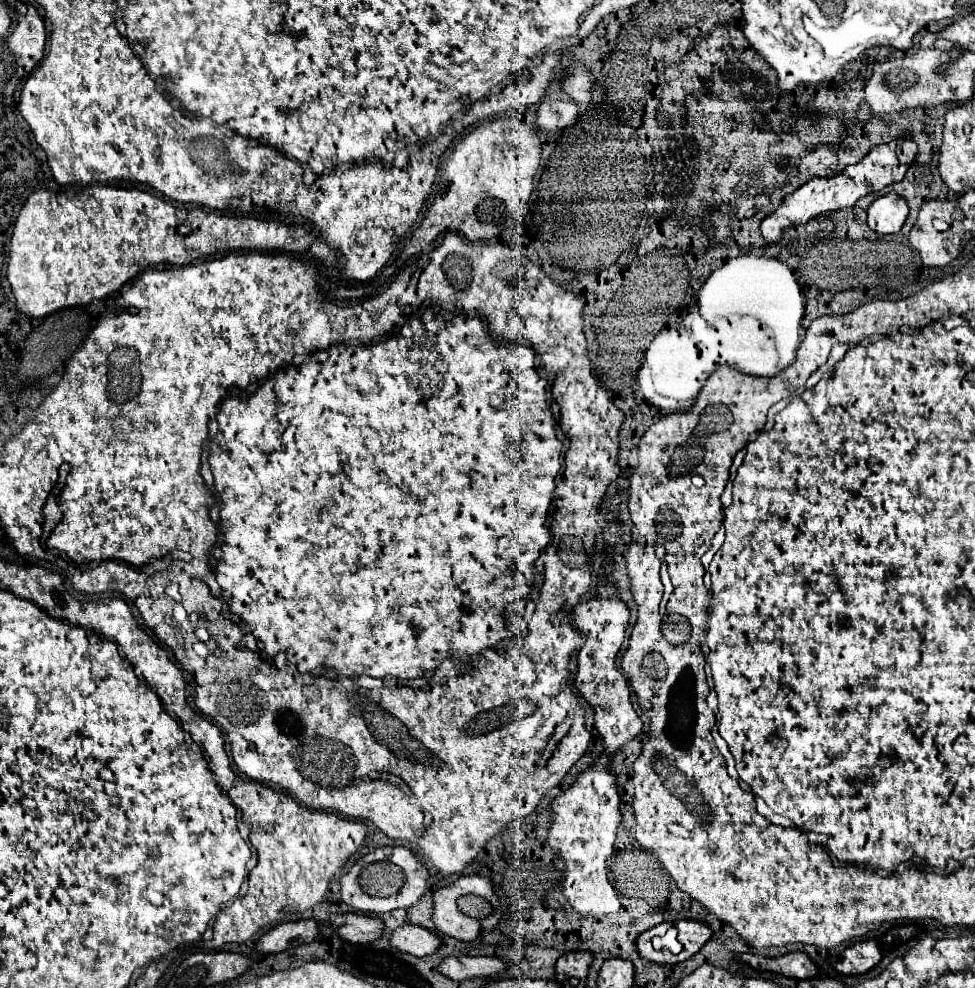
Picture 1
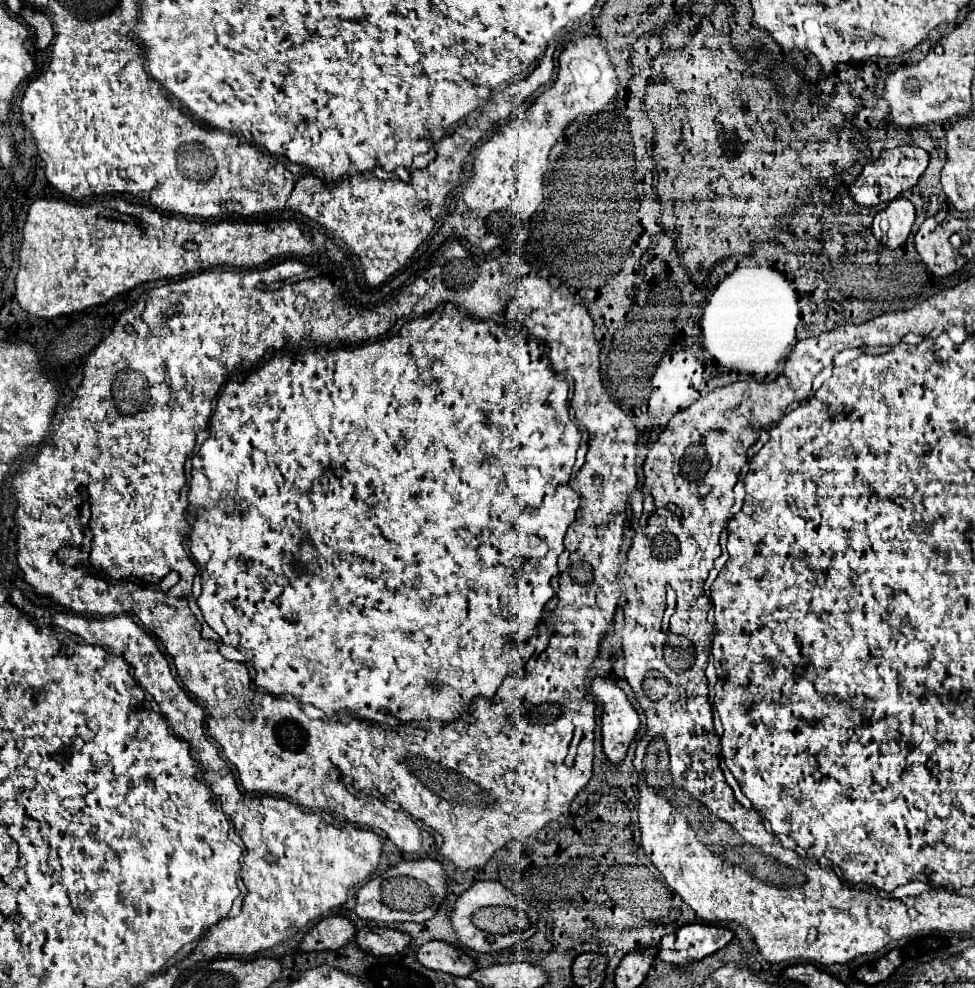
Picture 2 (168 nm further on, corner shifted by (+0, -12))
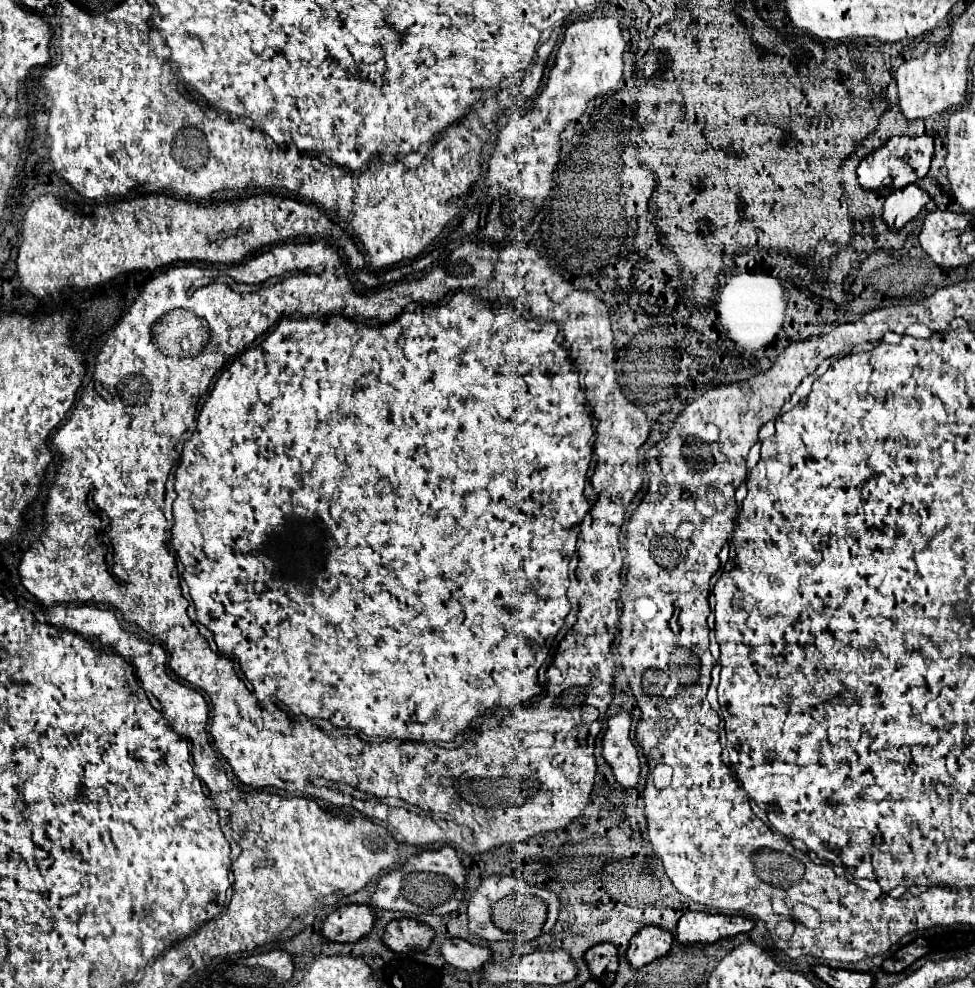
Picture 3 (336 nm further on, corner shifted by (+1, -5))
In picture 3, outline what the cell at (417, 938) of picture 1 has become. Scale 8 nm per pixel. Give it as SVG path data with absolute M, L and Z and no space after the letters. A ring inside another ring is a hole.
M447 939L441 945L441 955L447 963L463 971L477 971L491 959L491 951L487 947L471 945L463 939Z

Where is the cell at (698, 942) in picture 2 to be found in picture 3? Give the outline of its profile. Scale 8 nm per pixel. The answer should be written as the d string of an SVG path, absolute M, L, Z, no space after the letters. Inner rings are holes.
M701 911L685 913L677 925L677 941L681 943L715 943L723 937L747 933L755 927L753 919L741 915L707 915Z

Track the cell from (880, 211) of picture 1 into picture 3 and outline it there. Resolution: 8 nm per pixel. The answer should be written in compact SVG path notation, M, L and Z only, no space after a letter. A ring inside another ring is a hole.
M917 185L897 189L885 199L883 219L891 229L901 229L905 223L919 215L919 211L929 203L929 199L929 193Z

